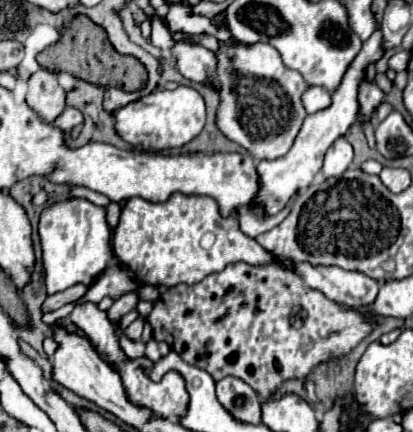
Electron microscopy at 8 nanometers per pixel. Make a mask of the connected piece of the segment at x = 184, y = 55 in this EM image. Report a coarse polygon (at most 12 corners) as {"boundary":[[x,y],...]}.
{"boundary":[[177,42],[169,50],[177,72],[193,82],[215,80],[215,54]]}

